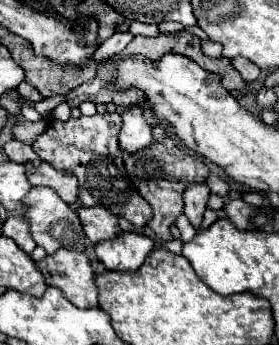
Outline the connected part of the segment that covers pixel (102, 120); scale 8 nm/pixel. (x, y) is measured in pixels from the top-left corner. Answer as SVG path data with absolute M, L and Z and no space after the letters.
M95 114L95 116L79 116L69 120L53 120L49 128L33 142L33 150L41 160L47 160L57 170L75 174L79 180L79 206L89 208L101 204L111 208L119 202L119 216L129 220L135 228L141 228L149 222L151 208L139 196L137 188L129 180L123 164L123 152L119 148L119 130L121 116L115 114Z

